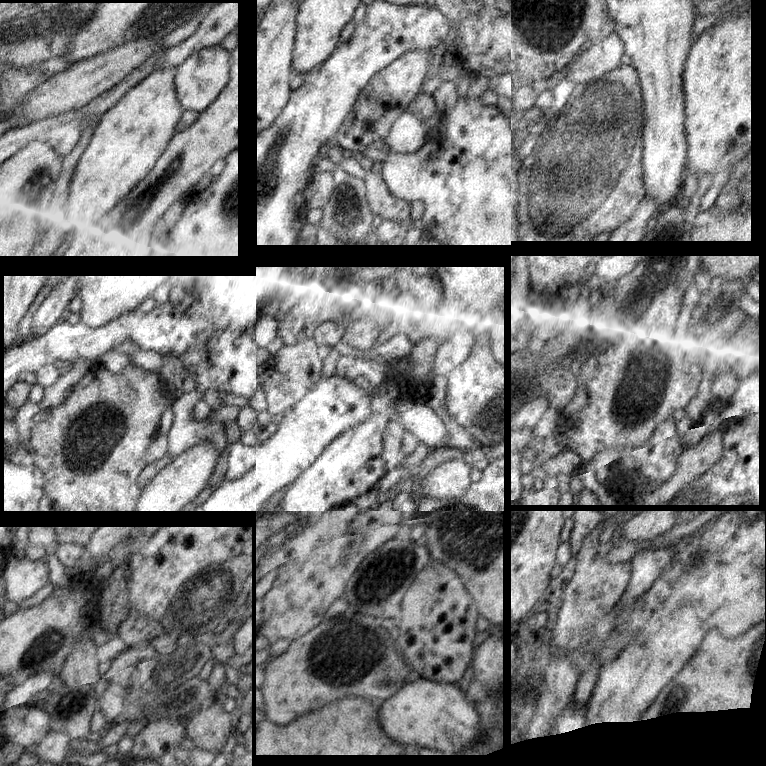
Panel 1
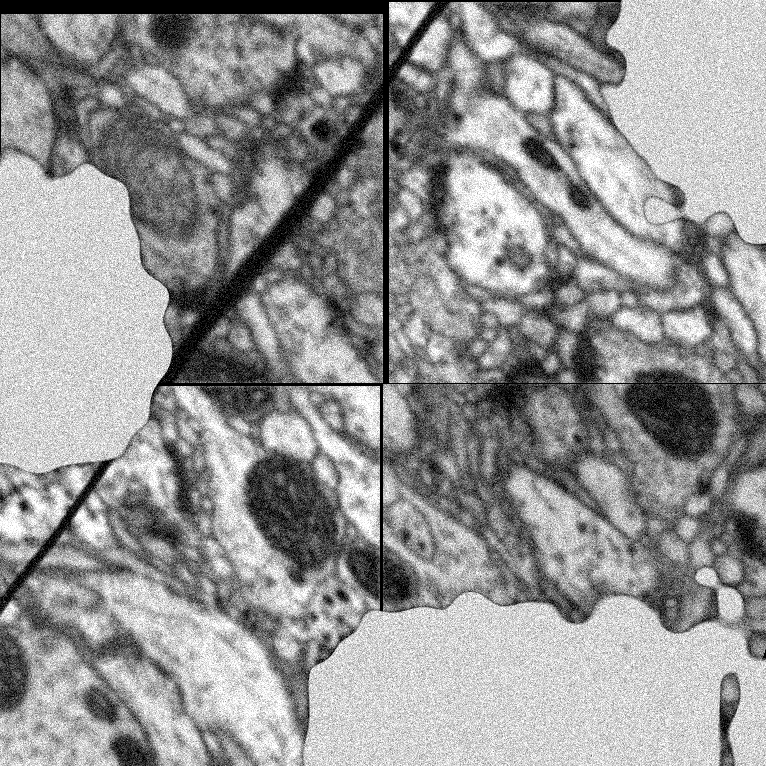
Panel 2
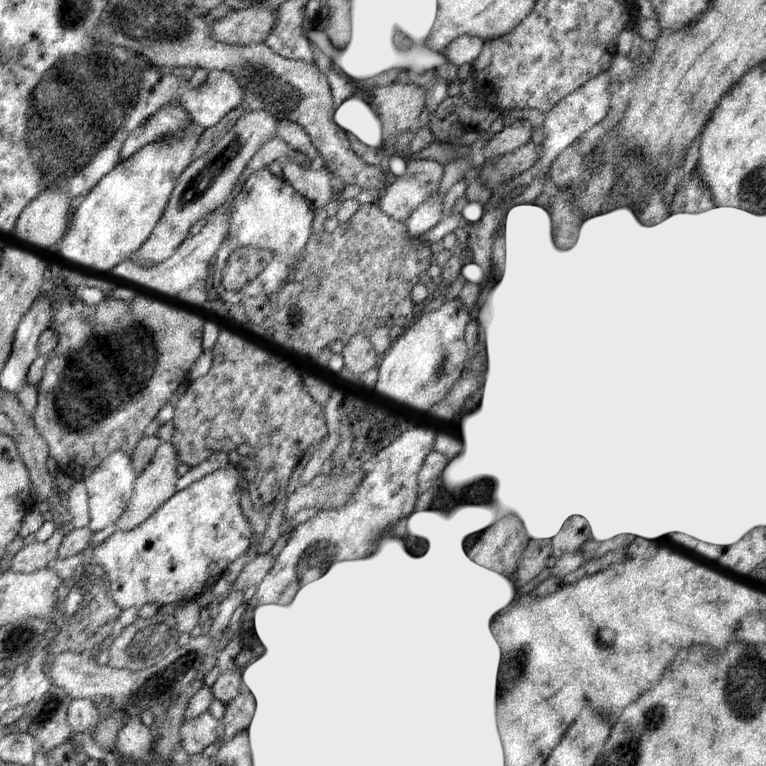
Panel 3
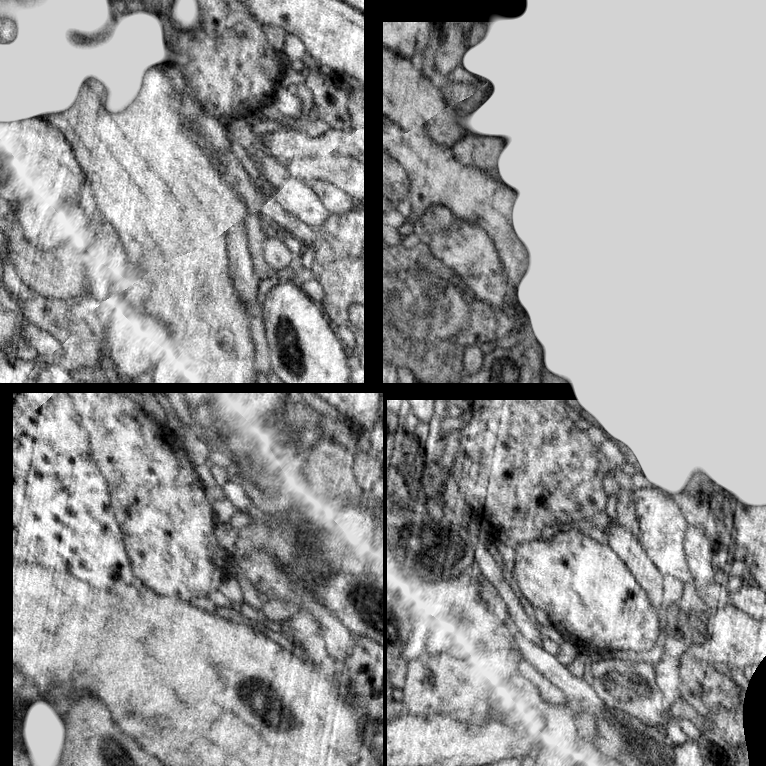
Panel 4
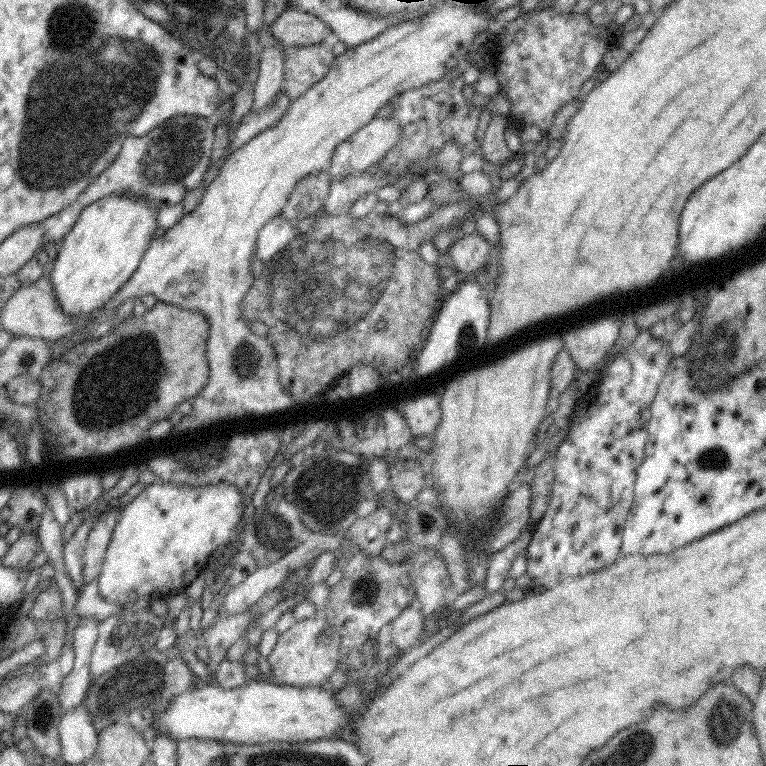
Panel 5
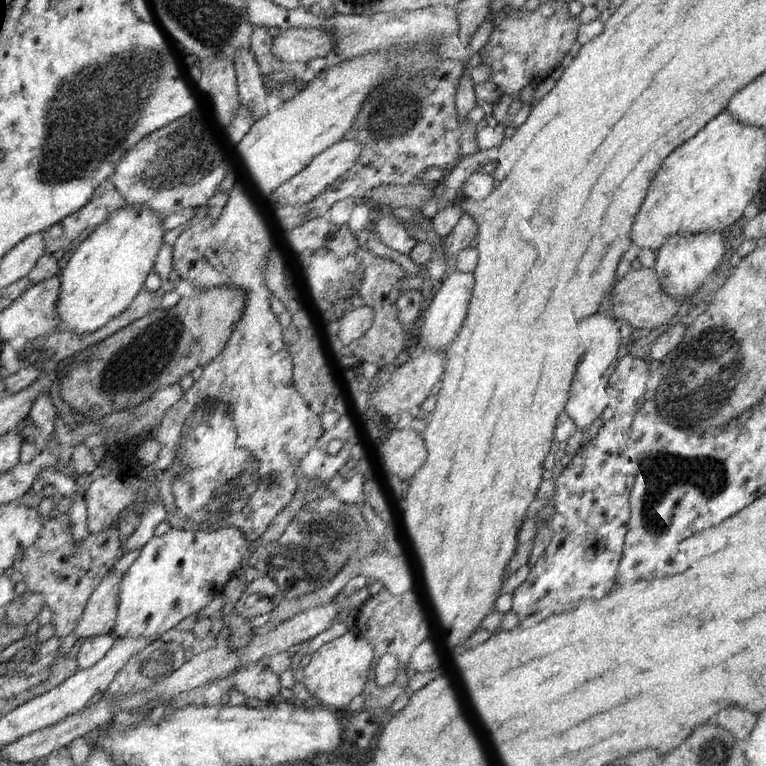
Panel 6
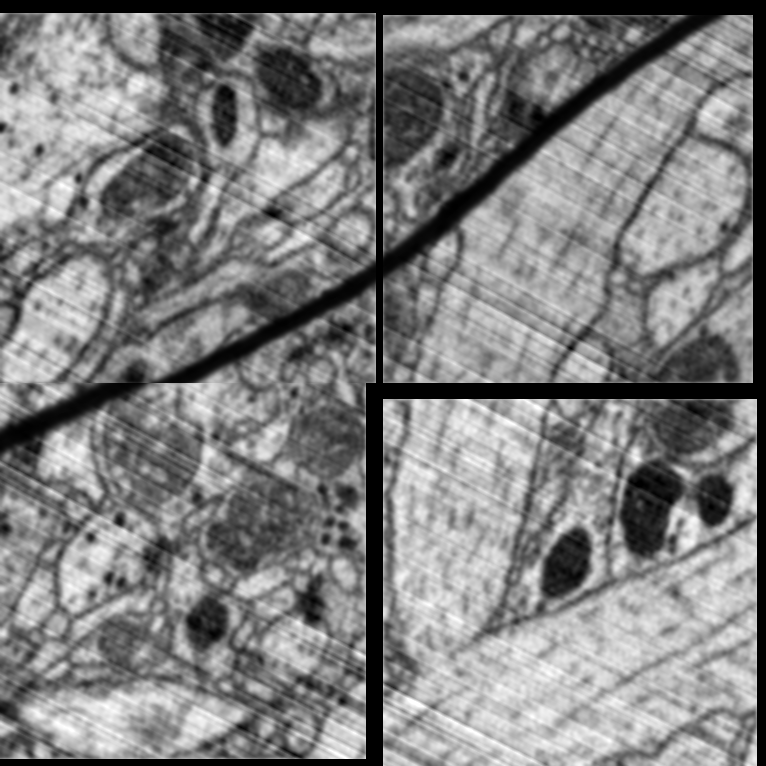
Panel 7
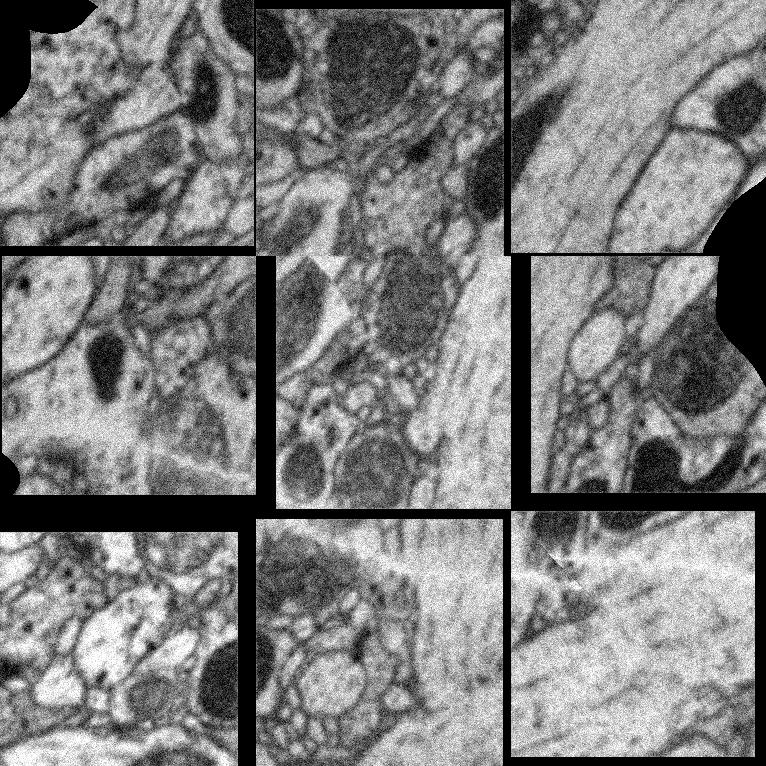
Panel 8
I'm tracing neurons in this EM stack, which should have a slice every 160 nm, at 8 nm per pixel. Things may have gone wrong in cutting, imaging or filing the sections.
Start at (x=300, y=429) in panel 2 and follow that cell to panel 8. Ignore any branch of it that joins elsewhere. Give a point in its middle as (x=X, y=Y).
(x=424, y=431)

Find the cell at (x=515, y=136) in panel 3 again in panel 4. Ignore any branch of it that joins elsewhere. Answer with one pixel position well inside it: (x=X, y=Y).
(x=357, y=181)

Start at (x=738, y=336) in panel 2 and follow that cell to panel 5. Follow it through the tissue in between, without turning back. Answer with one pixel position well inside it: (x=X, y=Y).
(x=5, y=458)

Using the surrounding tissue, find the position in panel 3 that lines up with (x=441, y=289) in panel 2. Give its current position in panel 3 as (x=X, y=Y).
(x=313, y=301)

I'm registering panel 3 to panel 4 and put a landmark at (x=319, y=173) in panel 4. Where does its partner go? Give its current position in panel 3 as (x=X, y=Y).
(x=419, y=167)

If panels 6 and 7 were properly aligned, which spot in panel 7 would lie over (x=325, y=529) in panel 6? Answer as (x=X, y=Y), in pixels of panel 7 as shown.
(x=273, y=503)

